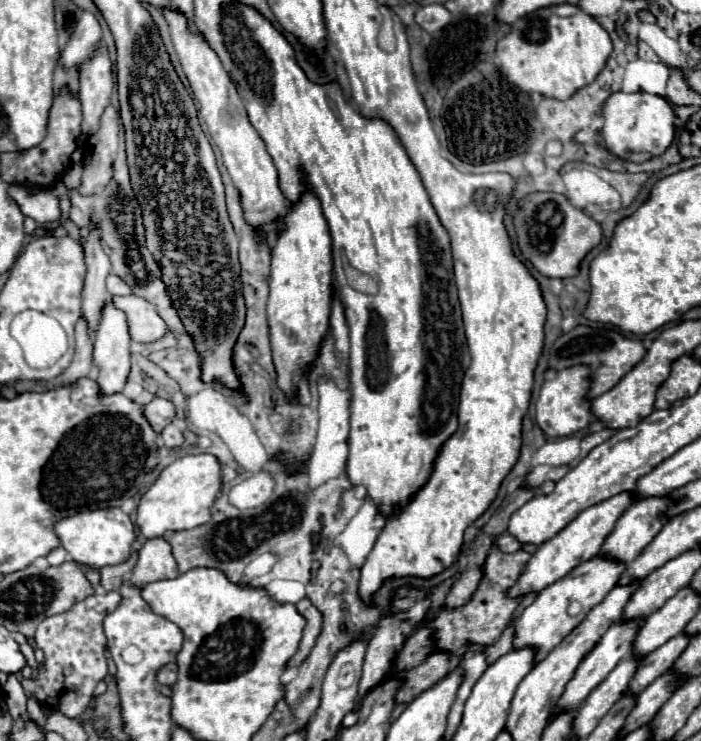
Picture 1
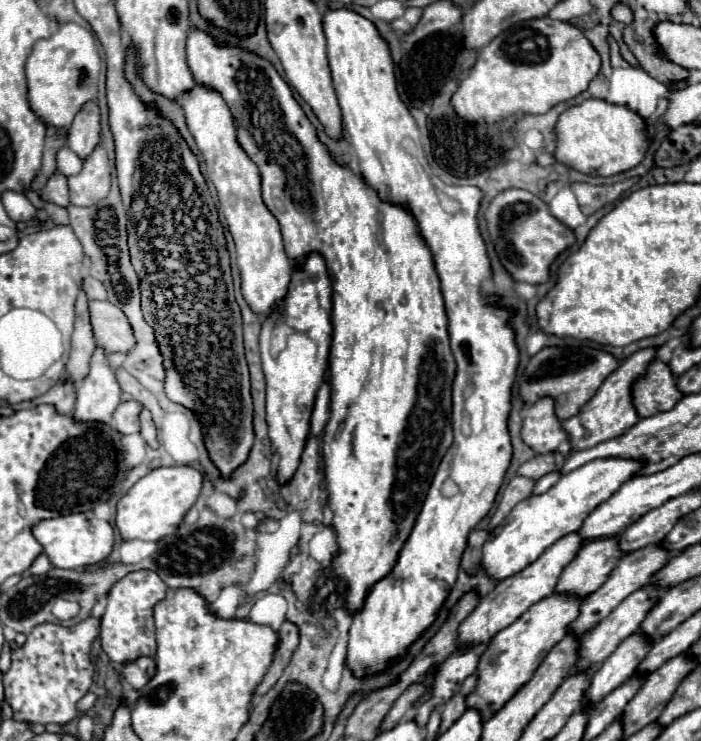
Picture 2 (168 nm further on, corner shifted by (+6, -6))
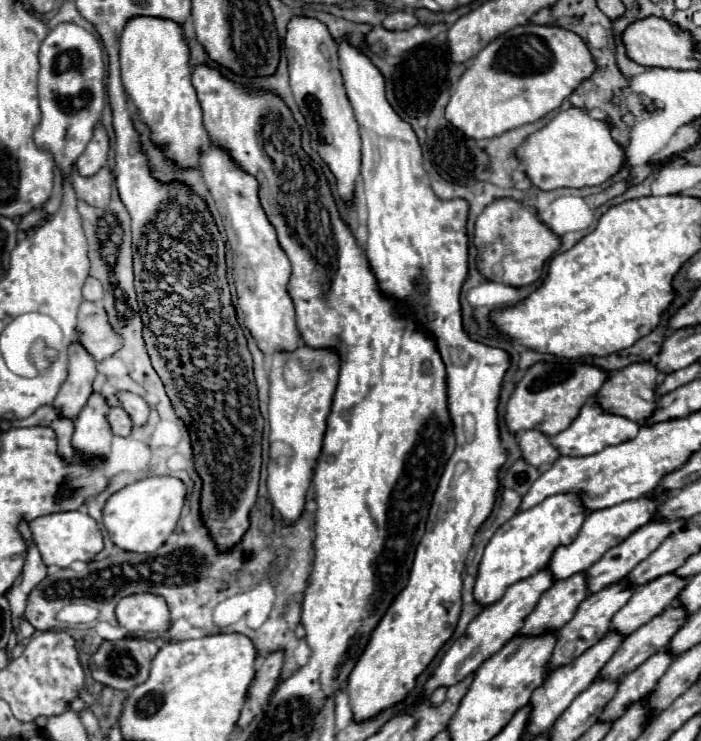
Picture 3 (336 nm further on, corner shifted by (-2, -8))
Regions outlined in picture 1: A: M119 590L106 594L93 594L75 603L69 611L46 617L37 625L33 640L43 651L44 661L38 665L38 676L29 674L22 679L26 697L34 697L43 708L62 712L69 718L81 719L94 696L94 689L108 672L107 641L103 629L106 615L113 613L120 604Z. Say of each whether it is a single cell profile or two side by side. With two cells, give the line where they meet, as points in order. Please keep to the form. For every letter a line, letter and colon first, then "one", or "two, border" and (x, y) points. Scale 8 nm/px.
A: one

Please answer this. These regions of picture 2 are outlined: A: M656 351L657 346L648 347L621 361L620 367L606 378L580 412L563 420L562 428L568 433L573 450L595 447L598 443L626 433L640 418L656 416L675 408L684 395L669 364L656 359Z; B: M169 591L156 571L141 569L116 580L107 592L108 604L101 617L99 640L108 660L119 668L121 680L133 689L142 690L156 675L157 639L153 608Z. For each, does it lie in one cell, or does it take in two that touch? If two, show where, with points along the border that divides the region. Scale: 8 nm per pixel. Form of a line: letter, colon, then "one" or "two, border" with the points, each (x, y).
A: two, border (656, 359), (647, 367), (632, 387), (632, 401), (640, 417)
B: two, border (154, 658), (152, 656), (140, 656), (132, 662), (118, 667)

